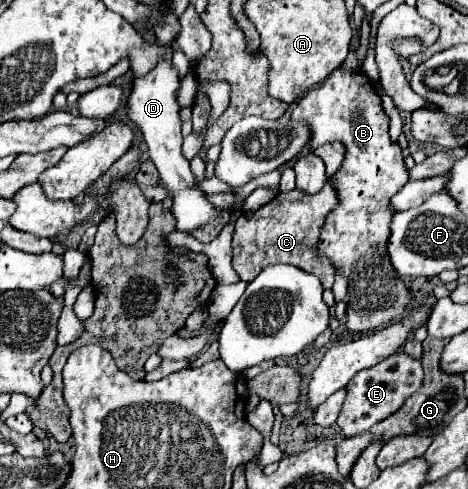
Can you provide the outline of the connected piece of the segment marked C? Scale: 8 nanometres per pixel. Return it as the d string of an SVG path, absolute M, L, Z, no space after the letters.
M327 181L321 193L309 195L293 189L289 193L281 193L281 197L275 197L253 213L241 215L233 231L233 269L243 281L253 281L265 267L275 263L289 263L317 275L323 287L329 289L333 285L335 269L327 257L321 257L317 245L321 229L325 225L325 217L337 205L337 191L333 189L333 183Z

